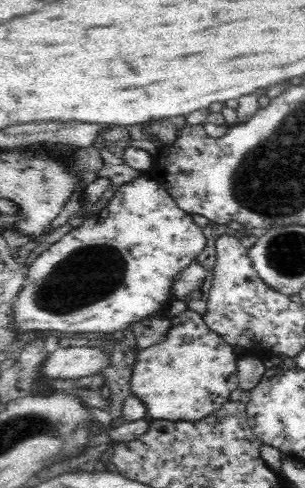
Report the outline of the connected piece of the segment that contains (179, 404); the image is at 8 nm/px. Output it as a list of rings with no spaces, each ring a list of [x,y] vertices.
[[[190,308],[171,318],[169,331],[161,343],[138,350],[132,369],[130,390],[146,405],[154,420],[197,421],[222,409],[229,395],[239,385],[237,355],[215,331],[209,329],[203,316]]]

